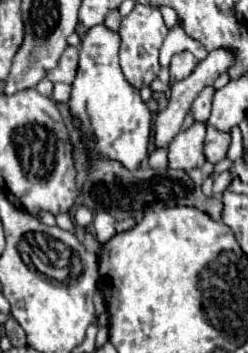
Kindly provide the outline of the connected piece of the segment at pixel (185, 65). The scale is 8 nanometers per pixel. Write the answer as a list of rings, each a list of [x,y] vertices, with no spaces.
[[[179,53],[179,55],[173,55],[171,59],[171,65],[169,65],[169,71],[171,71],[171,79],[173,81],[179,81],[179,79],[185,79],[187,75],[191,75],[191,71],[195,69],[199,61],[191,55],[191,53]]]

